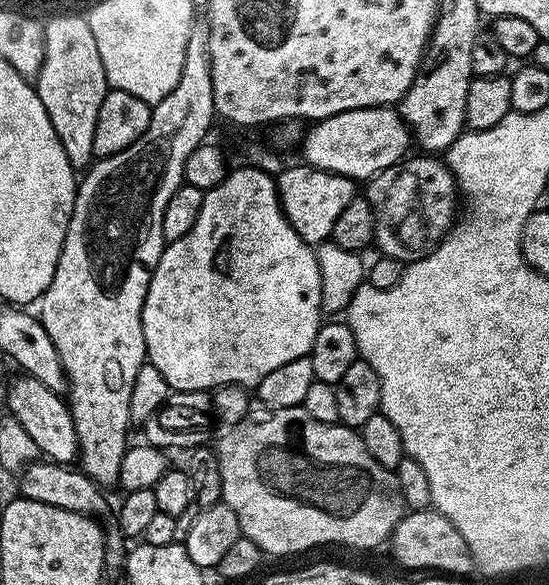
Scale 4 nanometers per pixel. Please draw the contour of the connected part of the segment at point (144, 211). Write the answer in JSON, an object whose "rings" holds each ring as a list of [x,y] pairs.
{"rings":[[[196,24],[189,32],[189,44],[185,44],[181,80],[177,80],[177,88],[173,88],[165,100],[152,105],[149,128],[145,128],[129,148],[98,159],[84,173],[88,173],[84,178],[82,175],[53,280],[37,306],[37,316],[45,324],[45,332],[49,332],[53,348],[57,348],[57,356],[61,356],[61,364],[67,373],[71,416],[79,437],[78,465],[84,474],[104,488],[119,482],[122,457],[129,447],[129,395],[133,393],[133,379],[147,361],[143,305],[151,277],[163,259],[165,204],[169,204],[173,192],[184,185],[186,160],[205,142],[211,121],[216,118],[209,64],[209,28],[206,24]]]}

